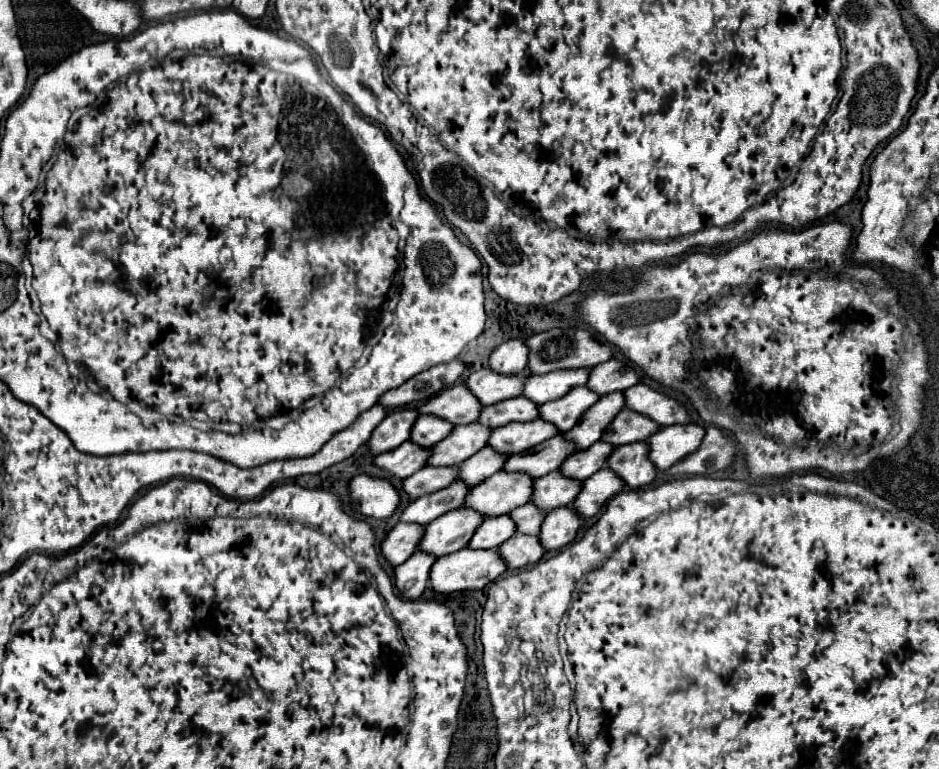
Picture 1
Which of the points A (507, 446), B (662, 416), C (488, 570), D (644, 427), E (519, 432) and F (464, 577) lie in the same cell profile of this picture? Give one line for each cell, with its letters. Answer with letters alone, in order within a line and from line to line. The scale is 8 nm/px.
A E
B
C F
D

